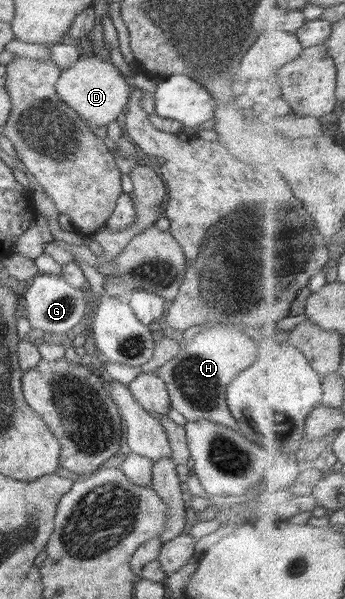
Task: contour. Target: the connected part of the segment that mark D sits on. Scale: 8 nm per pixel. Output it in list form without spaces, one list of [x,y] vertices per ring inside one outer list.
[[[98,56],[78,59],[71,68],[61,71],[55,89],[59,99],[74,109],[92,130],[108,127],[125,110],[129,98],[129,85],[119,69]]]

